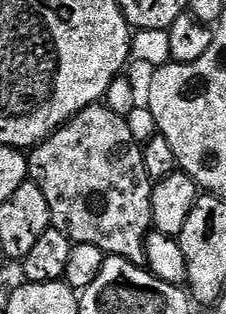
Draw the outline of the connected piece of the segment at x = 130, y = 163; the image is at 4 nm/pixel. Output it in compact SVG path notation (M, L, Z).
M99 102L88 106L84 110L80 110L80 114L76 114L62 128L57 128L55 132L37 144L36 147L29 149L28 159L30 161L30 180L36 186L40 186L40 190L44 190L44 198L48 198L48 210L50 211L50 222L52 227L64 233L68 239L74 244L87 244L88 246L100 246L100 250L105 252L107 256L122 256L128 262L132 262L138 268L146 268L146 235L152 231L154 219L152 218L152 194L154 193L154 184L150 179L148 170L144 166L144 148L138 143L136 138L132 136L129 129L127 117L116 114L106 106L105 103Z

